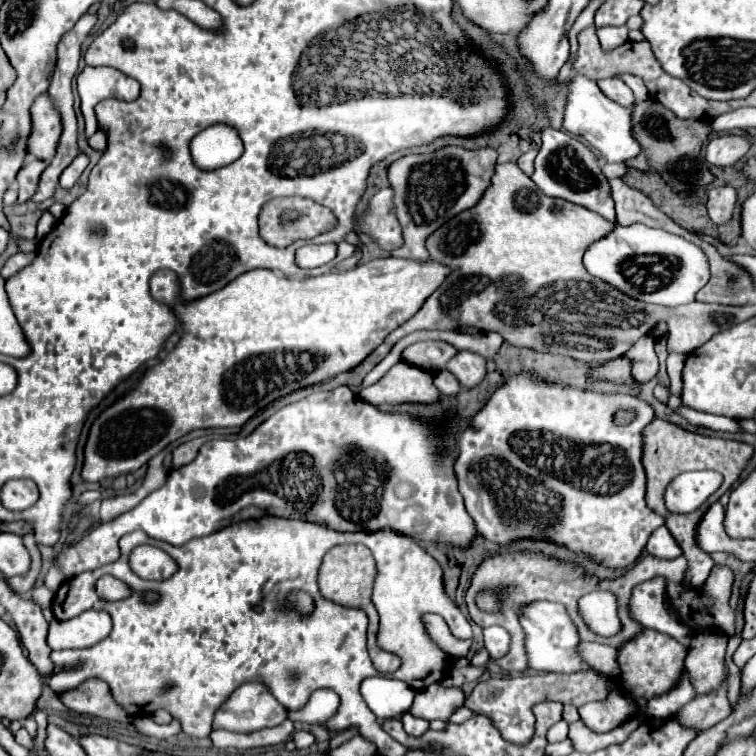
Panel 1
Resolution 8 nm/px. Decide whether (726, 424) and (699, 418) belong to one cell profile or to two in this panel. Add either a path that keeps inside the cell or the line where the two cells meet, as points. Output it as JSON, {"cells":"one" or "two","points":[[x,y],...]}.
{"cells":"one","points":[[713,420]]}

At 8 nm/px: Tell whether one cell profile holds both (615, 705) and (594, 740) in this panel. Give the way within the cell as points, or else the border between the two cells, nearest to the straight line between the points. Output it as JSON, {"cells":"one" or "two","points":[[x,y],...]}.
{"cells":"two","points":[[581,719],[588,728],[596,732],[609,732],[635,716]]}

